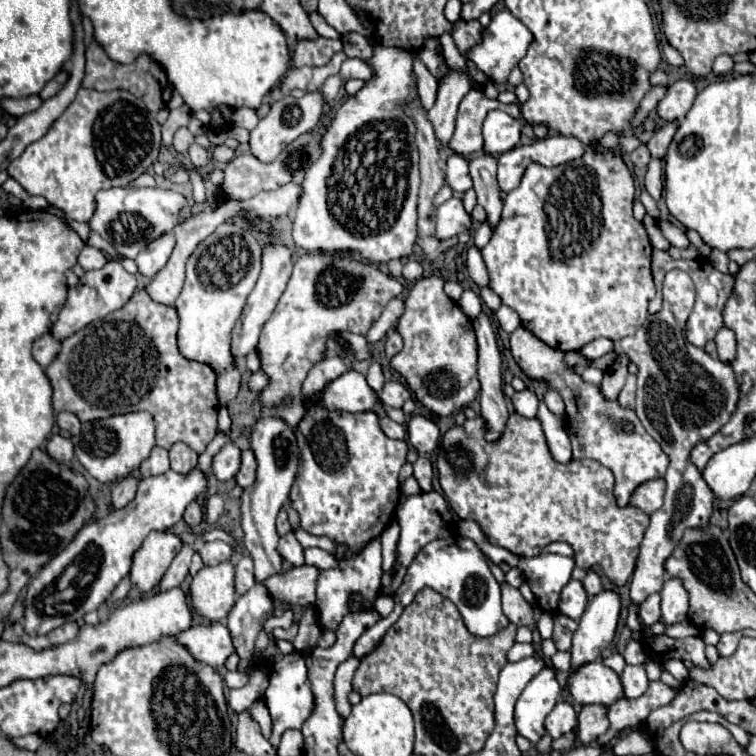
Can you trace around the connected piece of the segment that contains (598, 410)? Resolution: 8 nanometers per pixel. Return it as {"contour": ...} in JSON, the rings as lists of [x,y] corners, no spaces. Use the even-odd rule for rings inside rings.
{"contour":[[[517,327],[511,333],[511,355],[527,377],[543,379],[547,381],[547,385],[555,387],[561,393],[567,407],[573,459],[593,459],[613,471],[615,499],[619,507],[625,507],[629,503],[629,497],[637,485],[665,475],[669,457],[665,457],[659,443],[643,429],[635,411],[621,409],[617,401],[605,401],[599,387],[585,383],[571,367],[565,365],[565,353],[561,353],[559,349],[549,349],[525,327]],[[619,423],[631,423],[633,431],[623,431]]]}

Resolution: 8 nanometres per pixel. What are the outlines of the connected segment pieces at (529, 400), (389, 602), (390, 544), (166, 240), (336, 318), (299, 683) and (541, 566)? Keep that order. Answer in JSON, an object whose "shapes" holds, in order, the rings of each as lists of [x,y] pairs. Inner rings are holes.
{"shapes":[[[[523,389],[523,391],[515,391],[513,395],[513,405],[515,405],[515,411],[523,417],[535,417],[537,413],[537,395],[529,389]]],[[[379,595],[377,601],[373,603],[373,609],[381,615],[381,617],[387,617],[391,611],[393,611],[393,597],[391,595]]],[[[391,523],[383,535],[381,535],[381,543],[383,543],[383,571],[391,571],[397,559],[397,541],[399,541],[399,523]]],[[[173,233],[161,237],[161,241],[153,241],[153,245],[147,245],[147,249],[143,249],[135,259],[139,273],[147,279],[153,279],[167,265],[173,247],[175,247]]],[[[315,251],[315,253],[301,255],[293,265],[293,273],[287,281],[287,289],[281,295],[271,319],[265,323],[265,327],[261,331],[259,345],[257,345],[257,353],[261,357],[261,369],[271,377],[269,387],[261,391],[263,407],[271,409],[277,405],[279,409],[275,415],[285,417],[285,421],[289,421],[289,425],[297,427],[307,413],[305,407],[299,403],[301,385],[303,385],[307,371],[317,361],[321,361],[325,357],[327,335],[331,335],[335,331],[351,331],[351,333],[365,335],[369,331],[369,327],[381,317],[387,303],[391,299],[399,297],[401,293],[403,293],[403,283],[399,279],[381,271],[373,263],[363,263],[361,259],[353,257],[351,253],[335,253],[335,259],[333,259],[333,253],[329,253],[329,251]],[[285,397],[293,397],[291,405],[283,405]]],[[[295,651],[291,655],[285,655],[279,663],[273,665],[271,681],[269,681],[269,687],[265,691],[265,705],[267,705],[271,719],[273,719],[273,735],[271,735],[269,743],[277,749],[281,735],[287,729],[301,729],[301,725],[307,721],[309,713],[313,711],[313,693],[309,689],[307,667],[305,667],[305,659],[301,653]]],[[[549,543],[537,557],[521,557],[517,569],[529,583],[543,611],[557,611],[557,597],[569,583],[575,567],[573,549],[567,543]]]]}

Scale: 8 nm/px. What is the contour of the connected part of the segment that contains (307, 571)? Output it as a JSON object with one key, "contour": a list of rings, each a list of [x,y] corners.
{"contour":[[[303,565],[293,567],[287,573],[271,575],[263,581],[263,585],[275,603],[291,607],[307,607],[313,605],[317,575],[319,575],[317,567]]]}

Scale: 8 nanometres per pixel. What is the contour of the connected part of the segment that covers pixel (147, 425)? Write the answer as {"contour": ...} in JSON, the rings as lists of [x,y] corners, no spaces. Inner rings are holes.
{"contour":[[[135,411],[125,415],[113,415],[99,421],[89,421],[81,425],[79,437],[75,441],[75,457],[89,471],[91,477],[107,483],[127,477],[137,469],[137,465],[149,457],[149,449],[155,445],[155,421],[147,411]]]}

